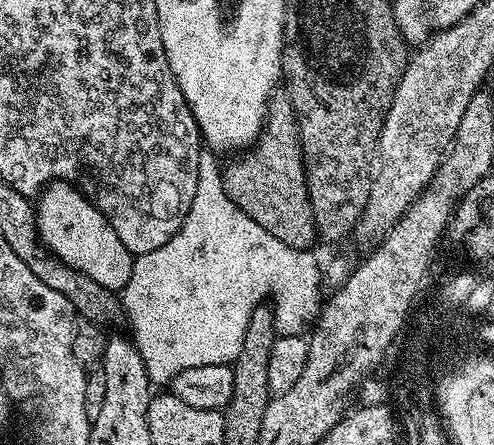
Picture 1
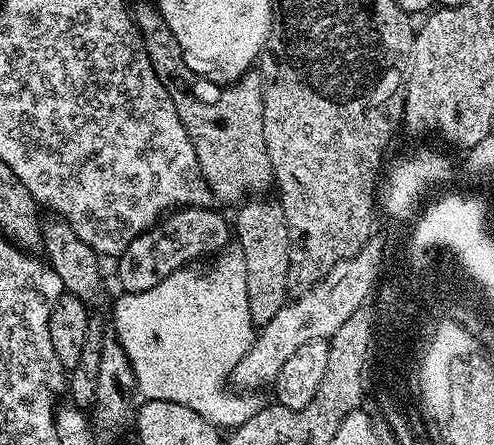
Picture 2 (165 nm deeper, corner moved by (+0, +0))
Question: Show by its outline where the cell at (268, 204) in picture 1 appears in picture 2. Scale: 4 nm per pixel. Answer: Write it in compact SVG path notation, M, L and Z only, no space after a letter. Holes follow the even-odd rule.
M155 3L140 4L131 9L137 30L148 45L148 57L156 71L156 77L168 85L178 118L186 126L186 134L194 146L202 178L207 182L213 197L224 204L239 205L241 202L259 197L274 184L270 158L264 141L264 79L259 67L253 66L240 77L220 89L208 80L196 80L191 84L188 76L180 72L171 76L172 68L164 61L160 51L164 48L163 36L168 27Z

